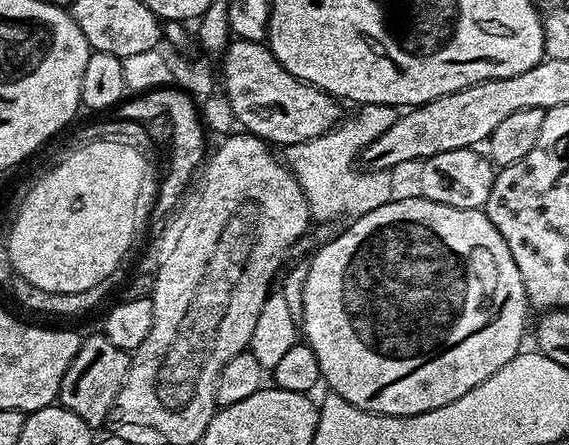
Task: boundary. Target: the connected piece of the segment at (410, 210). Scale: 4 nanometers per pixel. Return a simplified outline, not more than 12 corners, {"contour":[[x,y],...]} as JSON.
{"contour":[[418,194],[306,265],[301,336],[353,406],[412,416],[519,355],[486,211]]}

